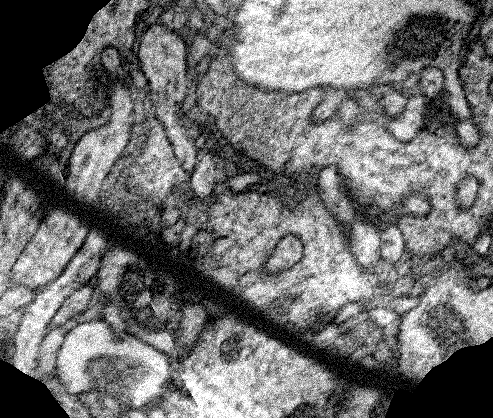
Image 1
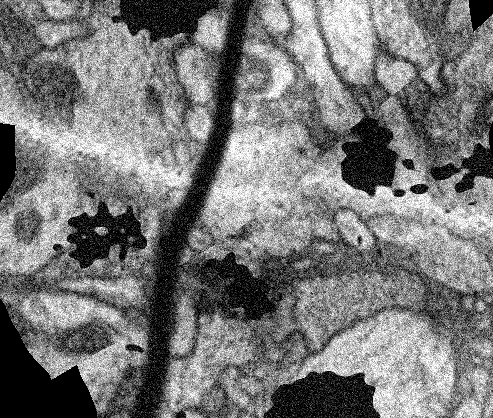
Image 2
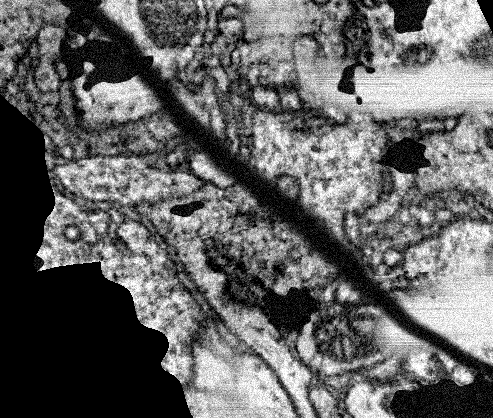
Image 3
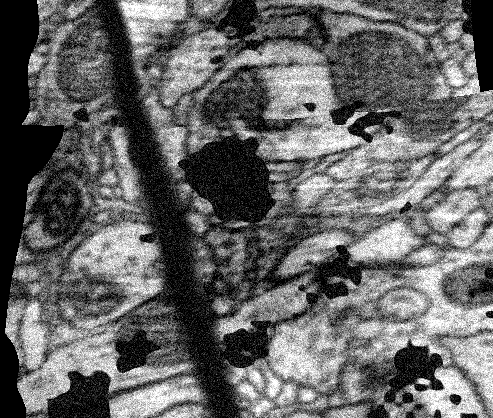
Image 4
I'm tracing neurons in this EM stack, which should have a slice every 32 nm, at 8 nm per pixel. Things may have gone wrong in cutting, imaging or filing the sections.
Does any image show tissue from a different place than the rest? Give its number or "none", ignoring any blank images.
4

